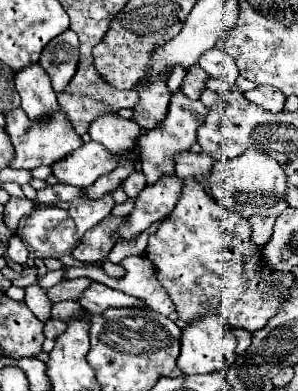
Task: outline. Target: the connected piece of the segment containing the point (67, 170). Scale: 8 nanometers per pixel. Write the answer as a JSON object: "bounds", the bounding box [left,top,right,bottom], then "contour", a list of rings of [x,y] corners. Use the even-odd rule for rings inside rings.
{"bounds":[50,142,122,188],"contour":[[[88,142],[82,144],[76,152],[68,154],[64,160],[58,160],[58,164],[52,164],[50,168],[52,176],[60,184],[88,188],[100,176],[112,172],[112,168],[116,168],[120,160],[122,156],[110,154],[102,144]]]}

